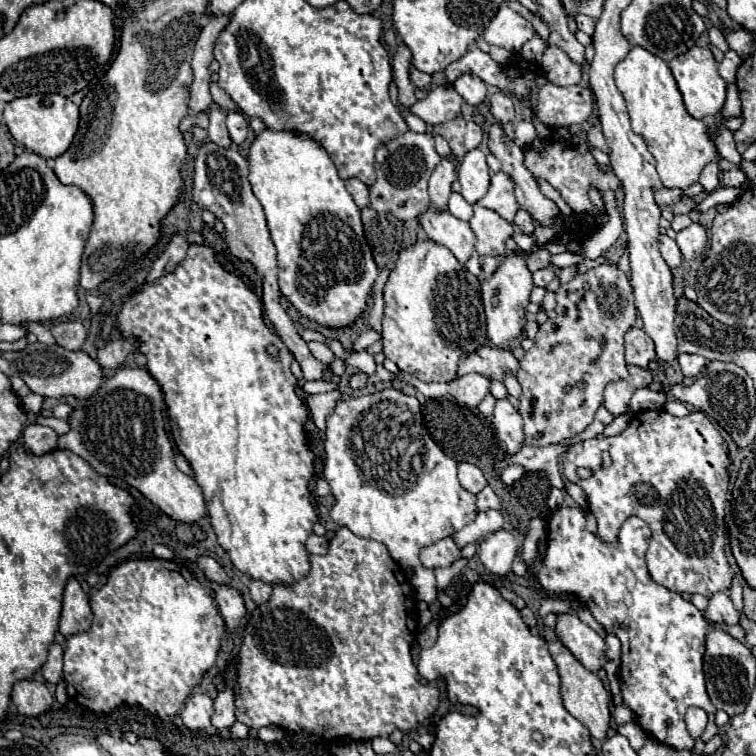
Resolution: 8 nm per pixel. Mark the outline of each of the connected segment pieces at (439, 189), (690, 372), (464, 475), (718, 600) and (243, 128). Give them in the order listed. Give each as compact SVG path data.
M452 155L450 159L442 159L438 169L434 169L430 183L428 183L428 195L430 195L430 211L446 211L448 209L448 197L452 193L450 185L456 181L456 163L458 159Z
M680 353L678 361L680 361L680 369L682 369L682 373L686 377L696 377L704 369L704 365L706 365L704 357L700 357L700 355L688 355L688 353Z
M470 463L458 465L458 481L470 493L480 493L488 485L482 471L476 465L470 465Z
M726 591L716 593L710 599L710 605L706 609L706 617L712 623L726 623L726 625L738 625L740 623L740 611L732 605Z
M230 111L228 113L228 119L226 119L226 125L228 125L228 131L230 131L230 137L234 143L242 143L246 137L248 137L248 119L238 113L238 111Z

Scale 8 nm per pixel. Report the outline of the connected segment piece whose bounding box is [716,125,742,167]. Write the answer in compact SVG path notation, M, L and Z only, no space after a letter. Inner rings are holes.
M718 125L718 139L716 139L716 147L718 147L720 157L724 157L724 159L728 159L730 163L734 163L734 165L738 165L738 167L740 167L742 157L740 157L740 153L736 151L734 135L732 135L732 131L730 131L728 127Z

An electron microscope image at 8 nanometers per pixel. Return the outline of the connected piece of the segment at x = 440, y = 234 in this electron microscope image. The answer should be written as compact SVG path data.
M424 211L420 217L420 225L426 231L428 239L448 247L460 263L466 263L472 257L476 237L466 221L456 219L448 211L446 213Z

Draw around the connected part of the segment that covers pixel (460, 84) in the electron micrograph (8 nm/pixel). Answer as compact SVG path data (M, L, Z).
M462 75L462 77L458 77L458 81L452 83L452 87L472 107L482 105L484 99L486 99L486 83L484 81L478 81L478 77Z

